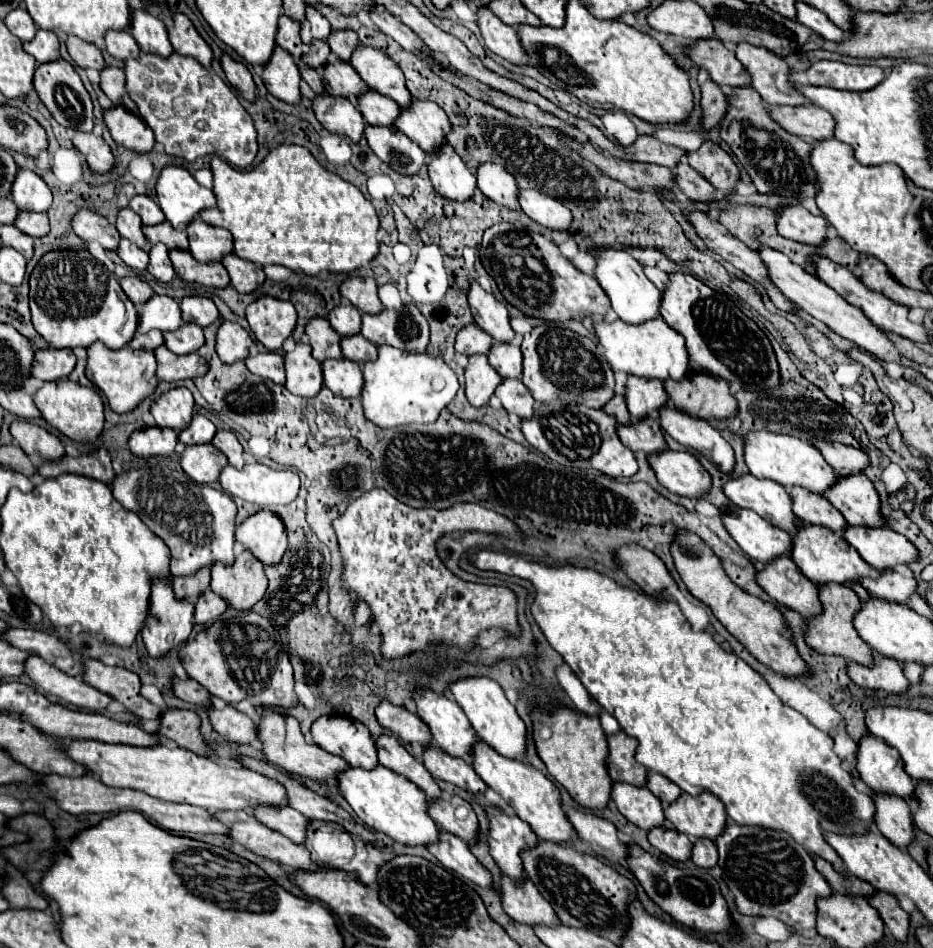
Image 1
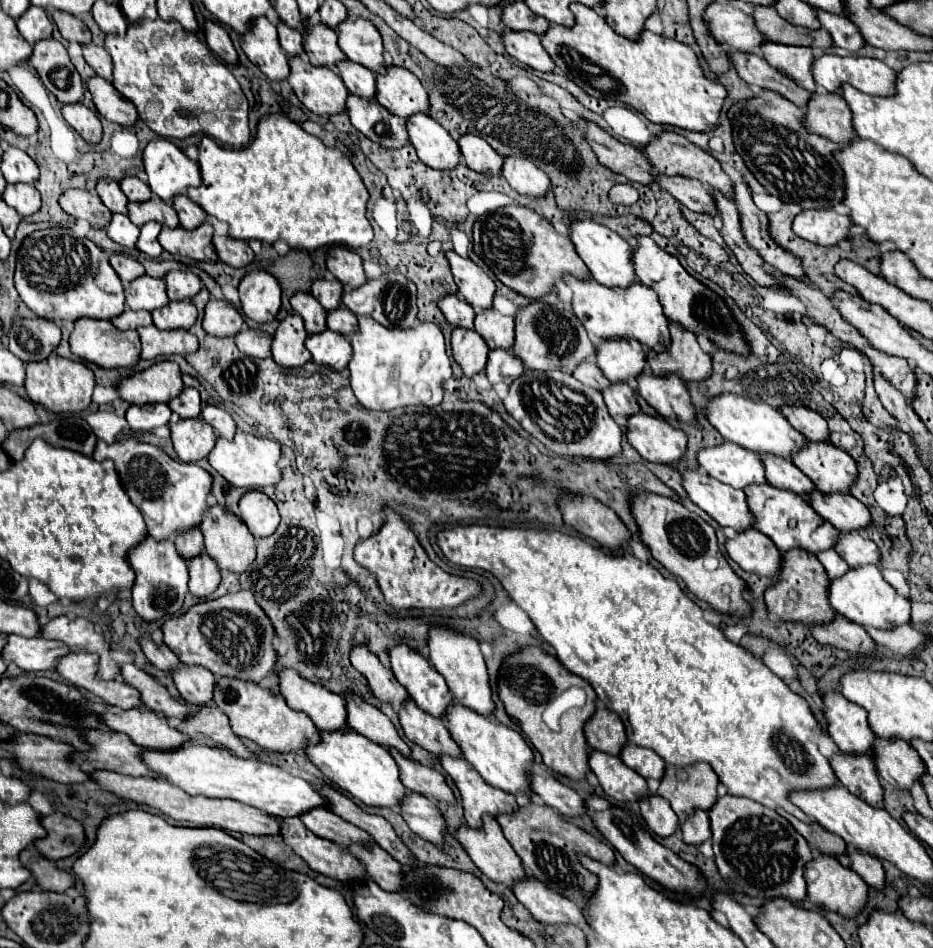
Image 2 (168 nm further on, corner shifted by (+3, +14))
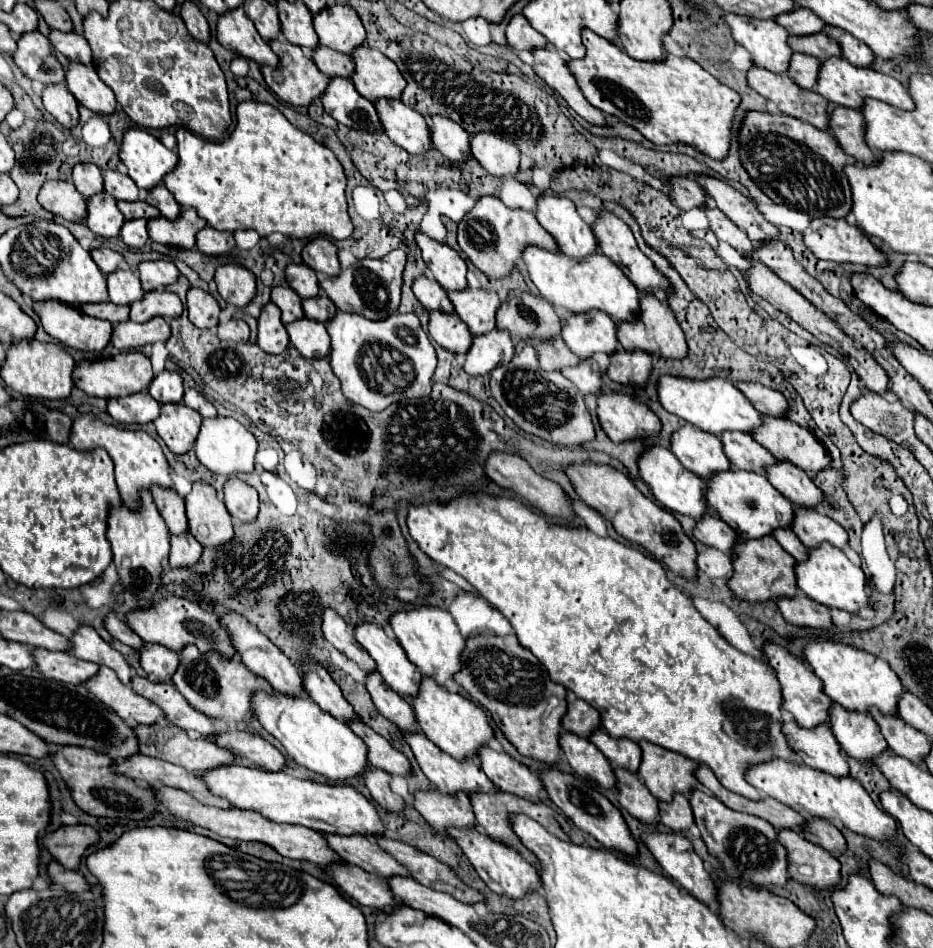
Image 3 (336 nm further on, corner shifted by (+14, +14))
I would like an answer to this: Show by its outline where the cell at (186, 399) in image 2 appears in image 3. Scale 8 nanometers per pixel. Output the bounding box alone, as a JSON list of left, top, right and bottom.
[149,371,183,405]

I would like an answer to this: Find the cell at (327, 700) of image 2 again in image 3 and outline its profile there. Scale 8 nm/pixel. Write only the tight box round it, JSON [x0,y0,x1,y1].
[221,613,309,699]

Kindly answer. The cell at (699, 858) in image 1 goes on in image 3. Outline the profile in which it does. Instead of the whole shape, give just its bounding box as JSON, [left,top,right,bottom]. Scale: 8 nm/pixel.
[659,795,695,833]

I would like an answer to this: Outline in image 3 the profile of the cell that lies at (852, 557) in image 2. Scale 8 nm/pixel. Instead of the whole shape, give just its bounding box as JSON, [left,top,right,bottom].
[793,507,849,549]

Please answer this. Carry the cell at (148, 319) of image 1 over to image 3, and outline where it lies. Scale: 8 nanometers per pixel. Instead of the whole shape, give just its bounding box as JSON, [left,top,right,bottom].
[107,269,145,305]

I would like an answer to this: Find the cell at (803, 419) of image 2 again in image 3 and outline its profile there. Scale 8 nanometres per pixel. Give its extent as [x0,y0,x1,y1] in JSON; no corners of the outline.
[735,383,789,417]

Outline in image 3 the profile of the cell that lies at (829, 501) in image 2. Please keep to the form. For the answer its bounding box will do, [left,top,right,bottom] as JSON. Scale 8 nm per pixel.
[767,461,825,509]

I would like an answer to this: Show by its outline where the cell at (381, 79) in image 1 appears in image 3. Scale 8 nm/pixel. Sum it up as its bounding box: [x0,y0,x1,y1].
[313,3,365,55]

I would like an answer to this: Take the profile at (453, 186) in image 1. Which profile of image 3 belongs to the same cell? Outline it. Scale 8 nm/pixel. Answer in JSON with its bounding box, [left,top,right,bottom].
[375,101,433,155]

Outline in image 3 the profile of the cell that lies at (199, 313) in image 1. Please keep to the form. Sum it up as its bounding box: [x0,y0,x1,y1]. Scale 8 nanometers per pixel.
[139,261,179,291]

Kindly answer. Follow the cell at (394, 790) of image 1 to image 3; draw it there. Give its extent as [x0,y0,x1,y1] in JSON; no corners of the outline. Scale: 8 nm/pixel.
[253,693,369,783]

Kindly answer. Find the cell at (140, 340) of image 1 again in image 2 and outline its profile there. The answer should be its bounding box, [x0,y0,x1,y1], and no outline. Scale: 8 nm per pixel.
[112,309,152,329]

